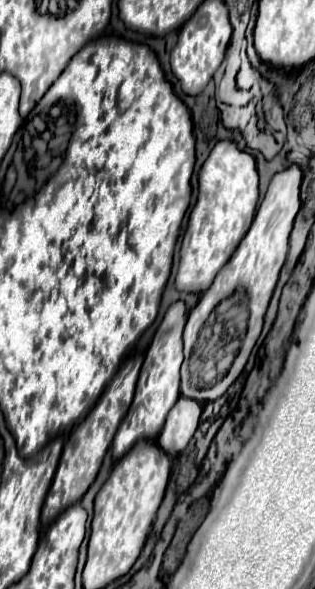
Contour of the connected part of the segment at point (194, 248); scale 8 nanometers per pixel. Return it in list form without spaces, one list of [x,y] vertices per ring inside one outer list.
[[[220,140],[210,150],[198,176],[198,200],[190,212],[188,228],[180,248],[176,288],[184,292],[204,292],[216,272],[228,262],[240,238],[248,232],[258,204],[258,172],[254,158],[232,140]]]

